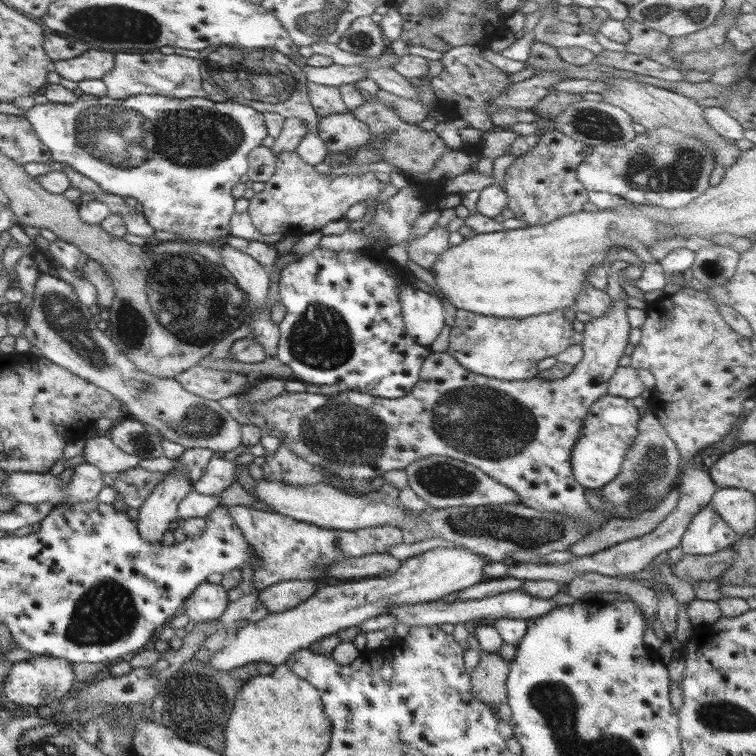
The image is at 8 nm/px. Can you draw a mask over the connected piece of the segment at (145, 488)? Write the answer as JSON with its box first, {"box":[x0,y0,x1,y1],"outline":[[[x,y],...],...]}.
{"box":[112,467,165,509],"outline":[[[139,467],[123,470],[114,477],[112,488],[129,508],[138,509],[155,484],[165,476],[162,472],[151,472]]]}

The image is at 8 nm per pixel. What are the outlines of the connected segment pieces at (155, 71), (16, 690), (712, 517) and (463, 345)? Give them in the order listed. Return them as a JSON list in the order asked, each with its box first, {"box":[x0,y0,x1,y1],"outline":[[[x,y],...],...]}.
[{"box":[103,51,207,99],"outline":[[[159,51],[145,54],[113,53],[113,69],[103,76],[106,86],[106,96],[111,99],[125,99],[137,94],[165,96],[166,98],[207,98],[201,89],[201,76],[199,62],[193,58],[177,56],[177,54],[164,55]]]},{"box":[2,656,77,708],"outline":[[[41,656],[24,662],[15,662],[2,682],[2,692],[6,696],[6,700],[13,705],[44,708],[46,704],[61,698],[71,690],[73,681],[77,680],[71,667],[72,664],[67,663],[64,659]]]},{"box":[680,504,739,555],"outline":[[[705,504],[697,514],[691,516],[689,526],[683,532],[680,546],[687,555],[713,554],[727,548],[739,535]]]},{"box":[445,309,582,382],"outline":[[[456,309],[445,353],[459,366],[478,376],[512,382],[525,381],[538,374],[537,362],[563,352],[571,344],[582,344],[582,333],[573,330],[562,311],[553,310],[531,318],[497,318]]]}]

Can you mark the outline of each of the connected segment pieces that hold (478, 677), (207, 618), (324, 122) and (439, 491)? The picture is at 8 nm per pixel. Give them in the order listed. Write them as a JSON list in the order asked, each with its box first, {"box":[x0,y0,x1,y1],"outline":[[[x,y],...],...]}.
[{"box":[470,651,508,706],"outline":[[[479,651],[479,662],[470,673],[470,696],[488,706],[506,702],[508,670],[508,663],[498,654]]]},{"box":[184,582,228,623],"outline":[[[203,582],[184,601],[188,619],[194,623],[205,623],[219,619],[228,604],[226,591],[219,584]]]},{"box":[317,112,370,153],"outline":[[[349,112],[319,118],[317,129],[328,153],[358,151],[370,140],[368,127]]]},{"box":[404,456,521,509],"outline":[[[425,456],[405,466],[404,472],[408,480],[408,488],[431,508],[445,509],[449,507],[477,507],[493,504],[521,503],[519,495],[494,481],[474,466],[465,464],[449,456]]]}]

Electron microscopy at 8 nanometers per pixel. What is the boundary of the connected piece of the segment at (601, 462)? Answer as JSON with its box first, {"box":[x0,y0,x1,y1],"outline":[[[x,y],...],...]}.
{"box":[571,394,638,488],"outline":[[[605,394],[593,402],[571,449],[571,474],[582,487],[601,488],[619,474],[623,454],[637,436],[638,420],[637,409],[630,399]]]}

